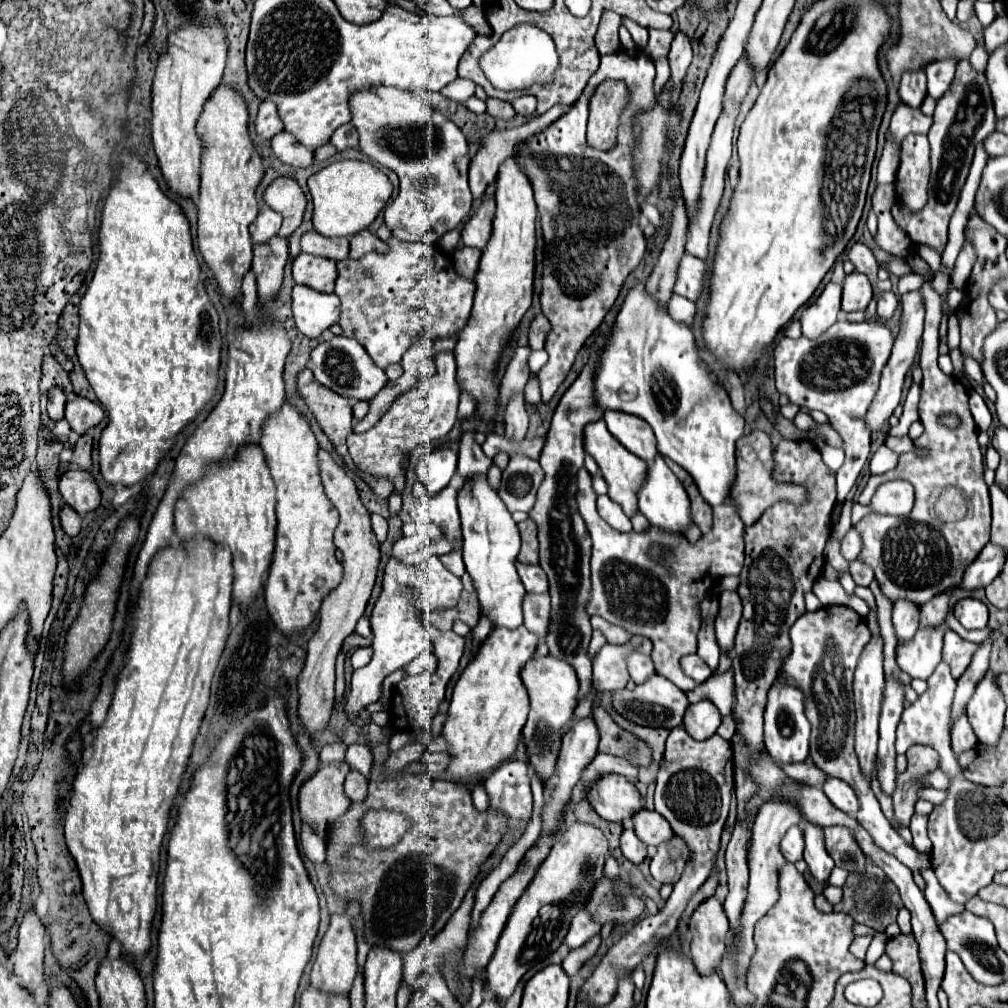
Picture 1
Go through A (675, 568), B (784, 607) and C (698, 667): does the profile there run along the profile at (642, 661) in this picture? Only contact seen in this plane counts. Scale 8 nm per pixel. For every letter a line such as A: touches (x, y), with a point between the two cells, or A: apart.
A: touches (653, 664)
B: apart
C: apart

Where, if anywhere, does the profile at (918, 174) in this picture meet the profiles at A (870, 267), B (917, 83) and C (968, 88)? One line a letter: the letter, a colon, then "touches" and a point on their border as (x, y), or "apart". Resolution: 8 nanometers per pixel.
A: apart
B: apart
C: touches (927, 184)

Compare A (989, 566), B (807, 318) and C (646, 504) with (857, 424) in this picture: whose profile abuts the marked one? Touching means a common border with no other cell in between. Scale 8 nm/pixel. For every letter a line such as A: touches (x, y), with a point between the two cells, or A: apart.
A: apart
B: touches (821, 332)
C: apart

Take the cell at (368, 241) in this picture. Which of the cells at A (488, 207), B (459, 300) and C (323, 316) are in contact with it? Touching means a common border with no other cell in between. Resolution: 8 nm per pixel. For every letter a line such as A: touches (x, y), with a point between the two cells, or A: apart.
A: apart
B: touches (361, 256)
C: apart

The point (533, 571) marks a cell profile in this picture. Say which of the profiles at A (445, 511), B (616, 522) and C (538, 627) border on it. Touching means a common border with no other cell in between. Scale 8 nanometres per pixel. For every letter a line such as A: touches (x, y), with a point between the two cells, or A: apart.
A: apart
B: apart
C: touches (536, 593)

